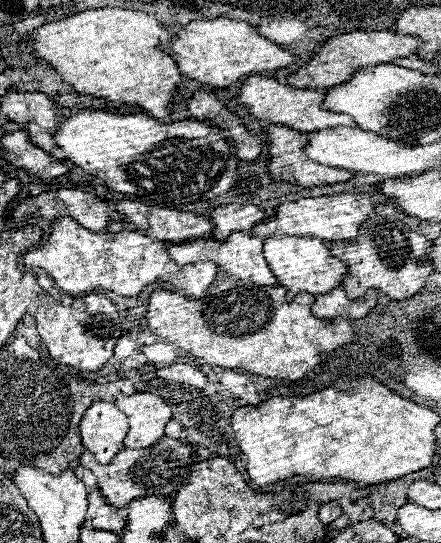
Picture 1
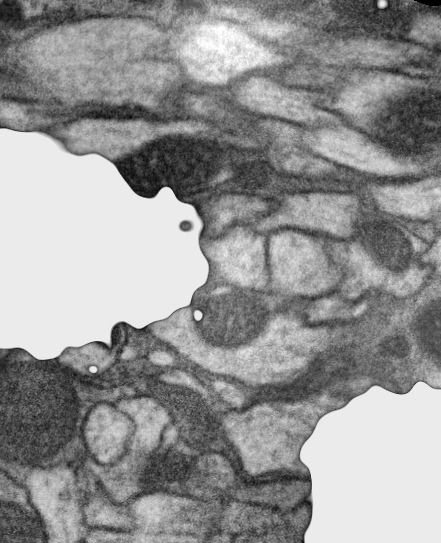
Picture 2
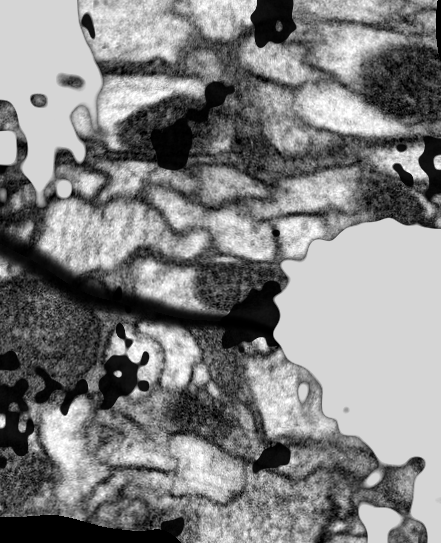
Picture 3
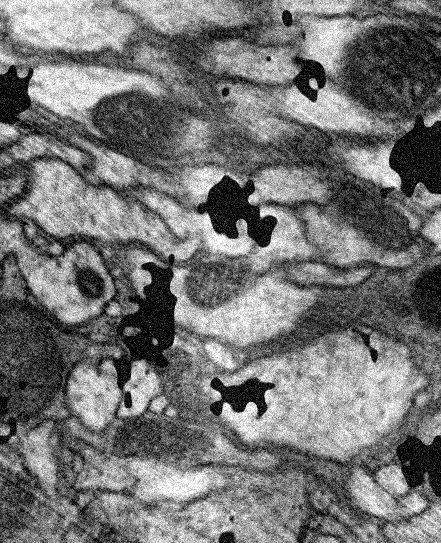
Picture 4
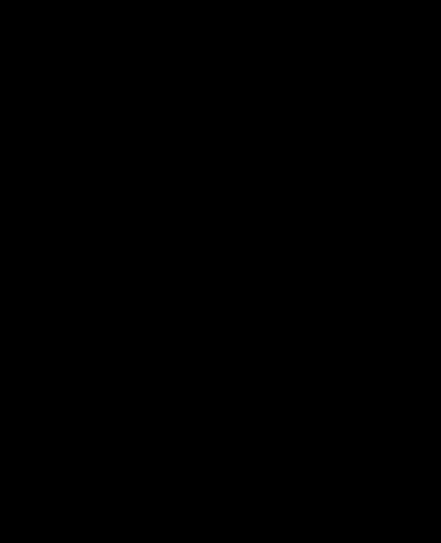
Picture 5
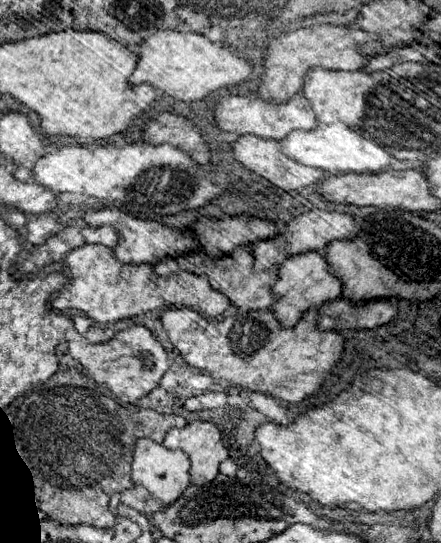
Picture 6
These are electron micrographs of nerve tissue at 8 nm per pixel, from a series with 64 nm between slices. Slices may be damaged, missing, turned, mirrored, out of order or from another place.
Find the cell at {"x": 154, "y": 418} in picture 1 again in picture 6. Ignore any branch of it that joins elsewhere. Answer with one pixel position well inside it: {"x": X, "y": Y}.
{"x": 201, "y": 440}

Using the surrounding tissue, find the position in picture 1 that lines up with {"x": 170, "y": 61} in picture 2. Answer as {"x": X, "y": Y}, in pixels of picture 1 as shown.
{"x": 161, "y": 57}

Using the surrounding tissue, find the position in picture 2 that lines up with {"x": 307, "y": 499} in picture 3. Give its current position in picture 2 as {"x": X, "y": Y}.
{"x": 296, "y": 529}

